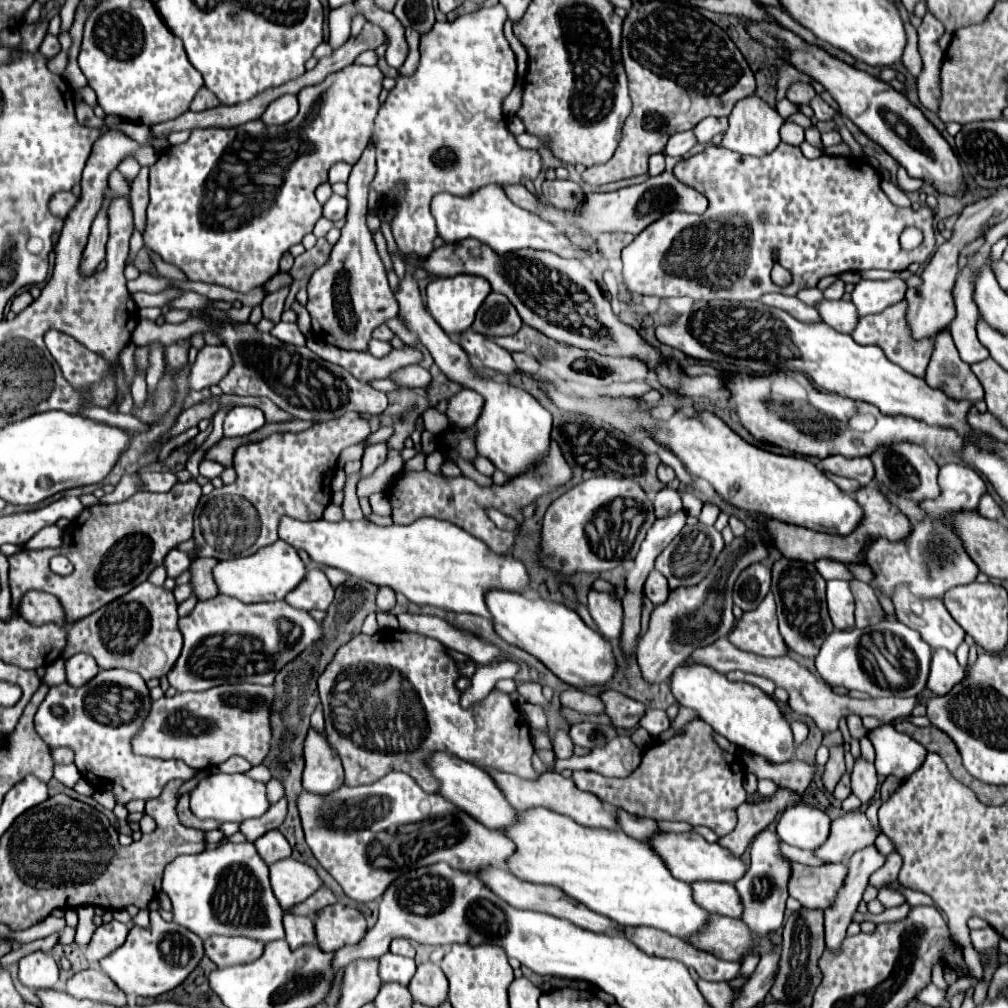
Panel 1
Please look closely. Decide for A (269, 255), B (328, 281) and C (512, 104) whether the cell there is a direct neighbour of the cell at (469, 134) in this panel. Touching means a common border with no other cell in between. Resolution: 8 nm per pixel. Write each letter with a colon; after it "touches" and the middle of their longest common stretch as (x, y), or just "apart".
A: touches (373, 123)
B: touches (375, 162)
C: touches (504, 100)

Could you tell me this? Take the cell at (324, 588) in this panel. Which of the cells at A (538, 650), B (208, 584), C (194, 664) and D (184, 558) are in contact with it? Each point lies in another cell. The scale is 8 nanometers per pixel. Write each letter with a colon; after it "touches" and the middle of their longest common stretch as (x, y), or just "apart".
A: apart
B: apart
C: touches (295, 607)
D: apart

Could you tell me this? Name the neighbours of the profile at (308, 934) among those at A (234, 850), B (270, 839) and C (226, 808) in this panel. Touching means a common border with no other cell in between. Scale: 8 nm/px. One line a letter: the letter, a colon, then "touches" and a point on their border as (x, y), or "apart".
A: touches (283, 926)
B: apart
C: apart

